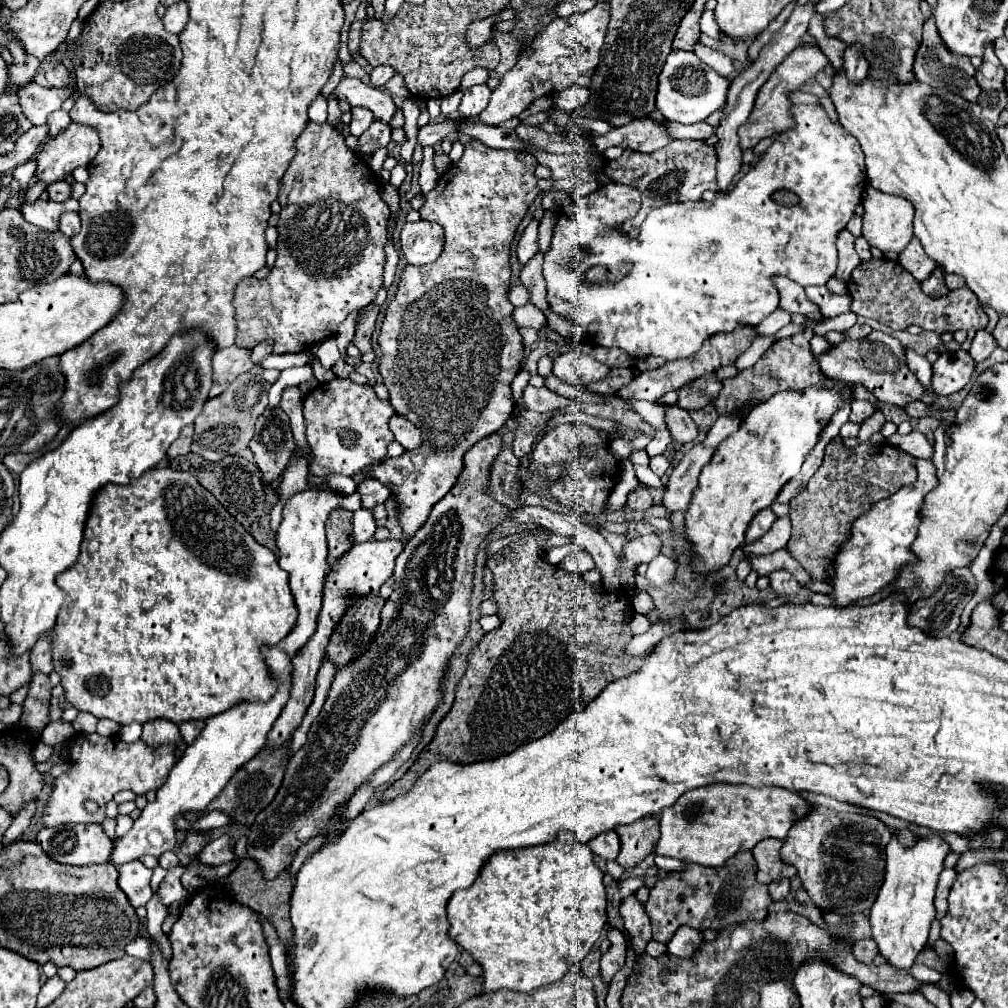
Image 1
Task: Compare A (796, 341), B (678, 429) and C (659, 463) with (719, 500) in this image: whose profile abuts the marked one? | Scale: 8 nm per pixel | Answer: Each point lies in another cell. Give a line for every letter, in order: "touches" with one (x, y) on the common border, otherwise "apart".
A: touches (788, 389)
B: apart
C: apart

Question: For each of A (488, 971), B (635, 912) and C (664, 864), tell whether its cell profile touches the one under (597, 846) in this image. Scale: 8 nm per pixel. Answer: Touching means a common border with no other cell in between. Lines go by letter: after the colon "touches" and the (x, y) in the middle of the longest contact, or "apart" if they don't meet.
A: touches (590, 849)
B: apart
C: apart

